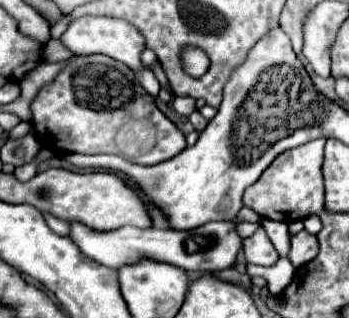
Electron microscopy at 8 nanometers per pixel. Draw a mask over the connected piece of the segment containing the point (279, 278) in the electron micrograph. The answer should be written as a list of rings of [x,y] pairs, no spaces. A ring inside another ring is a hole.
[[[279,258],[273,266],[247,264],[247,274],[265,278],[269,292],[281,292],[281,288],[287,286],[287,264],[289,264],[287,258]]]

